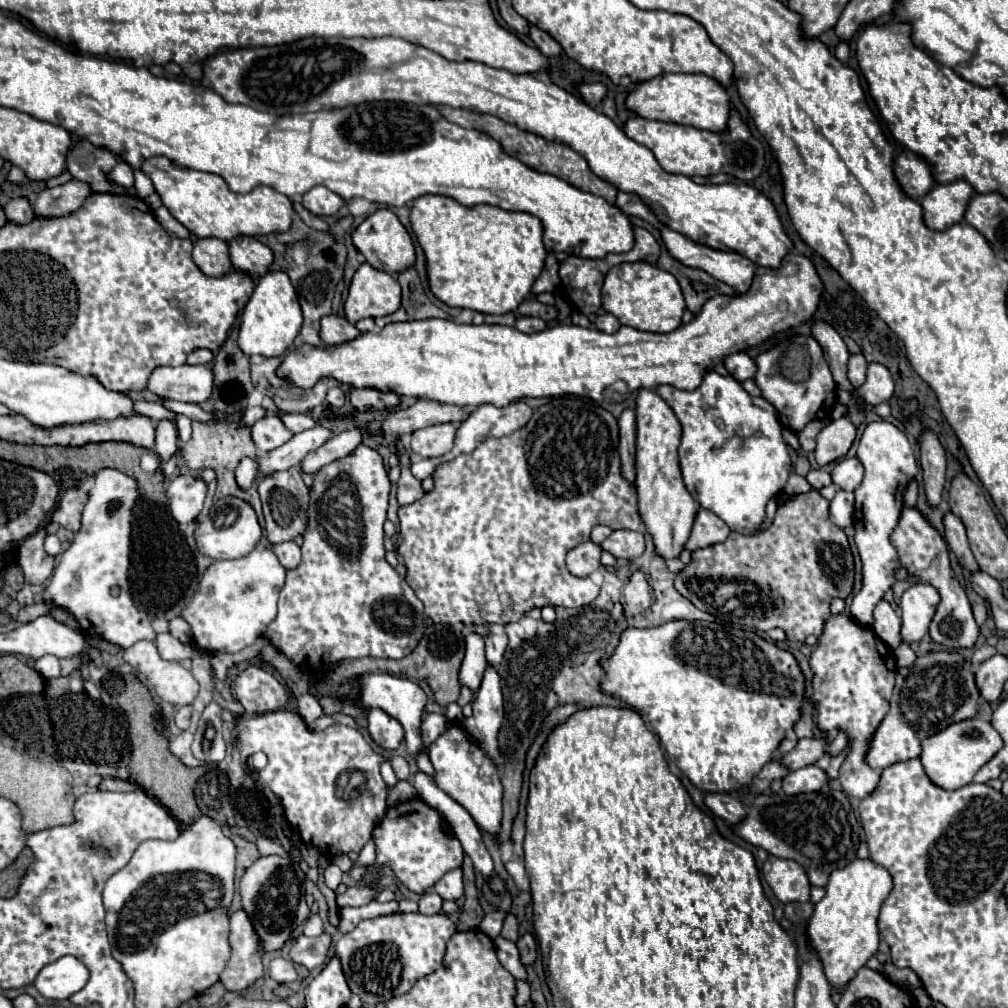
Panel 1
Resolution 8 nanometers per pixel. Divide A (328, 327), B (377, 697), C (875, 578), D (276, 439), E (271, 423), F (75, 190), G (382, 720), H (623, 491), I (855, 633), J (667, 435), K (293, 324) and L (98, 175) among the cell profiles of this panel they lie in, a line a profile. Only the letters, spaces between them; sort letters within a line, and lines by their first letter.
A
B
C
D E
F
G
H
I
J
K
L

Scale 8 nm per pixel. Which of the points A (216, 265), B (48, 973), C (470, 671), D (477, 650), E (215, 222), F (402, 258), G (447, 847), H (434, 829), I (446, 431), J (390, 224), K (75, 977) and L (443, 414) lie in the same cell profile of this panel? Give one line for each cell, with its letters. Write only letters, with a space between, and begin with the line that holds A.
A
B K
C D
E
F J
G H
I
L

